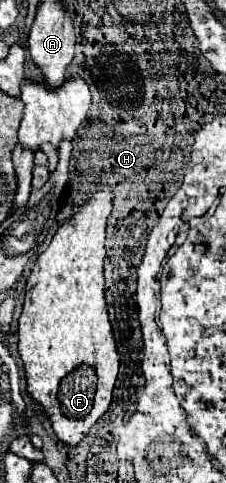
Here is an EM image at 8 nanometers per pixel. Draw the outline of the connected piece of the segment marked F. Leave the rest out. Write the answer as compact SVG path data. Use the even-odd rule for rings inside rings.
M100 188L72 218L62 224L52 238L50 246L38 256L28 280L26 300L18 320L18 352L26 370L28 394L44 406L46 416L52 422L52 430L60 442L76 446L98 418L108 410L112 402L114 382L118 378L118 350L112 338L112 326L104 300L104 274L102 264L106 256L106 220L112 212L112 194L108 188Z

